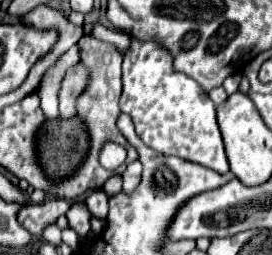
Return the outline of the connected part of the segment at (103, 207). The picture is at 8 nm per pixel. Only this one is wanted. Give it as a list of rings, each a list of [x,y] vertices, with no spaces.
[[[101,189],[89,193],[87,199],[85,199],[87,209],[91,211],[91,215],[93,215],[93,217],[99,217],[99,219],[105,219],[105,217],[107,217],[107,211],[109,211],[107,201],[109,201],[109,197],[107,197]]]

